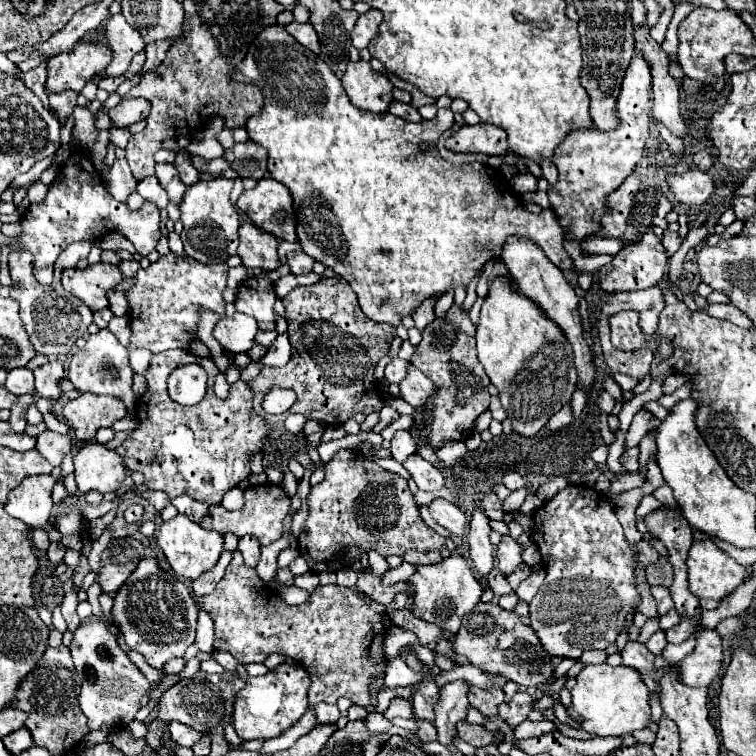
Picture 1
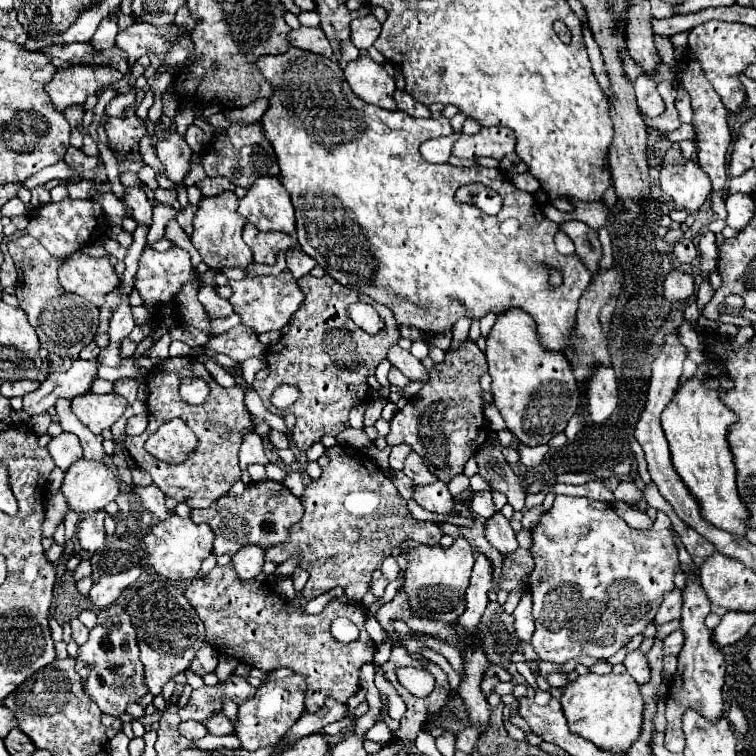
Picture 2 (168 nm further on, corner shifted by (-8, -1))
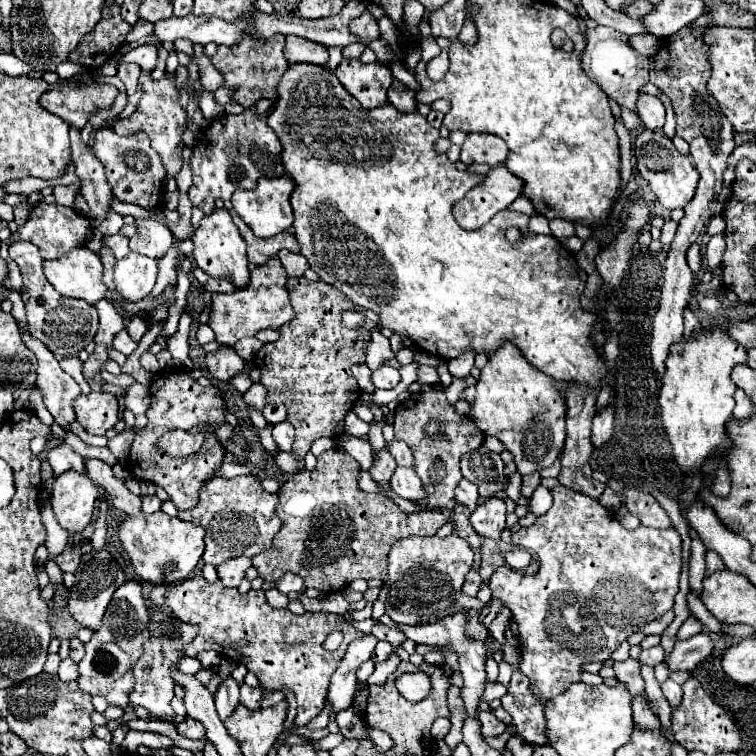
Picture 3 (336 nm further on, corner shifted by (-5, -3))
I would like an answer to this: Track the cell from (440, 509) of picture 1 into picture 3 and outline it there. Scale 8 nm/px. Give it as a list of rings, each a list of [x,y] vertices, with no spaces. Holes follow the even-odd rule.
[[[397,466],[389,482],[391,482],[393,492],[407,498],[407,500],[421,500],[425,496],[423,484],[421,484],[421,480],[419,480],[419,476],[415,474],[413,468]]]

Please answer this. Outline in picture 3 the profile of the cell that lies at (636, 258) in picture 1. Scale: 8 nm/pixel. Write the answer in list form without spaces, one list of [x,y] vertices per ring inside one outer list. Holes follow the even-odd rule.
[[[691,244],[691,248],[687,250],[687,262],[691,266],[691,270],[697,274],[703,268],[703,254],[701,254],[701,246],[699,244]]]

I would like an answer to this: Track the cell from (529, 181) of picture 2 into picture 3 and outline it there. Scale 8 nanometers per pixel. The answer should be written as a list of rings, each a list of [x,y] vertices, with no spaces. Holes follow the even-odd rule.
[[[505,166],[491,168],[483,180],[473,186],[453,208],[453,216],[465,230],[477,230],[497,212],[505,210],[519,194],[523,182]]]

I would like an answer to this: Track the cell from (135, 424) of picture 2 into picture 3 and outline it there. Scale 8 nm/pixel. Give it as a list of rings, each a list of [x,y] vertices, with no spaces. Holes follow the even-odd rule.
[[[127,428],[127,430],[119,432],[115,438],[109,440],[107,448],[117,456],[117,460],[125,460],[125,458],[127,458],[127,452],[129,452],[129,448],[131,448],[133,436],[135,436],[135,432],[133,432],[131,428]]]

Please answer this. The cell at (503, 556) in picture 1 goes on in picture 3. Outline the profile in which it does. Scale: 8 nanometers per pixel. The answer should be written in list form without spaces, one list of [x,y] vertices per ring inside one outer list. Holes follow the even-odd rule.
[[[493,496],[491,500],[485,500],[471,512],[471,524],[477,534],[485,538],[499,540],[501,532],[505,528],[505,502],[503,498]]]

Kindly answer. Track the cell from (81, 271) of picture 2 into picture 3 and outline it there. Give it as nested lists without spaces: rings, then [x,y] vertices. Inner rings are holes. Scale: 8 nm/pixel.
[[[85,246],[73,248],[59,260],[45,260],[43,272],[51,286],[67,298],[81,298],[89,304],[97,304],[107,294],[101,282],[103,264],[99,256]]]

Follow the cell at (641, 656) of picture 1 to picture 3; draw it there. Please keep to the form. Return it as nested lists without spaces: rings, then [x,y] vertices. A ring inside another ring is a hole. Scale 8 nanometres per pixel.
[[[627,658],[625,662],[613,662],[613,670],[615,670],[615,678],[619,682],[623,682],[631,694],[631,698],[641,696],[645,692],[645,682],[641,678],[641,664],[633,658]]]

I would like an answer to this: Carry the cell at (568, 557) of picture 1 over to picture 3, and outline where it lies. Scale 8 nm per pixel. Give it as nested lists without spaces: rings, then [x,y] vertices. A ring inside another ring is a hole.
[[[561,484],[551,494],[553,506],[549,512],[537,518],[529,528],[521,528],[511,536],[515,546],[539,558],[539,572],[525,576],[501,566],[489,578],[491,596],[511,610],[511,620],[519,626],[519,668],[529,678],[535,696],[543,702],[563,694],[573,682],[581,682],[581,664],[609,660],[611,652],[615,652],[629,634],[671,610],[673,598],[679,592],[681,574],[681,538],[675,528],[657,530],[641,524],[635,530],[625,530],[613,512],[603,508],[599,500]]]

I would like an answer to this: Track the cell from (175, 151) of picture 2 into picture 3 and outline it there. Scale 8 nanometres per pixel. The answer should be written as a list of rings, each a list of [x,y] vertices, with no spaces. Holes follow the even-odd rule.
[[[141,72],[141,86],[145,94],[139,100],[137,112],[131,118],[119,120],[113,130],[119,136],[129,136],[129,132],[145,132],[151,138],[153,148],[161,154],[163,164],[167,168],[169,176],[175,176],[181,170],[181,150],[183,150],[183,140],[181,134],[187,128],[187,114],[183,106],[179,104],[179,88],[175,86],[175,80],[169,78],[167,74],[161,80],[151,80],[151,72]]]

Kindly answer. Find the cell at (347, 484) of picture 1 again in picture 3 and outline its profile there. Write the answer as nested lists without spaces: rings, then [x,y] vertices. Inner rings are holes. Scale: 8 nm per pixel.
[[[339,446],[329,448],[317,458],[315,470],[297,470],[277,492],[279,504],[275,514],[283,520],[279,536],[275,536],[271,548],[253,558],[253,566],[267,582],[275,582],[285,572],[293,572],[305,580],[307,588],[315,588],[321,594],[331,594],[347,588],[353,580],[379,578],[387,580],[387,556],[391,546],[405,536],[431,536],[445,522],[445,514],[437,510],[403,512],[395,502],[383,494],[367,494],[357,486],[359,464]]]

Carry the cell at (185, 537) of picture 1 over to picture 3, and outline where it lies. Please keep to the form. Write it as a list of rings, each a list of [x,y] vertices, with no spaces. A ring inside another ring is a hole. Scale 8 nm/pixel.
[[[87,460],[87,476],[95,484],[99,484],[107,494],[111,494],[113,505],[117,506],[119,510],[123,508],[125,518],[121,520],[121,524],[117,528],[117,536],[119,536],[125,552],[129,554],[129,560],[131,560],[137,576],[143,582],[161,586],[161,584],[175,584],[175,582],[191,578],[191,574],[205,550],[205,544],[203,544],[205,530],[203,528],[199,528],[191,522],[183,522],[179,518],[171,518],[163,510],[159,510],[155,514],[143,514],[141,496],[129,492],[121,484],[121,480],[117,480],[113,476],[111,466],[107,466],[101,460]]]

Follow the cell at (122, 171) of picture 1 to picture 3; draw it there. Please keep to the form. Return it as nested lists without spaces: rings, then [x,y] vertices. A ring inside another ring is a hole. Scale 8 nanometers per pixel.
[[[153,218],[137,220],[137,226],[139,234],[129,240],[129,248],[151,258],[163,258],[173,244],[171,230]]]

